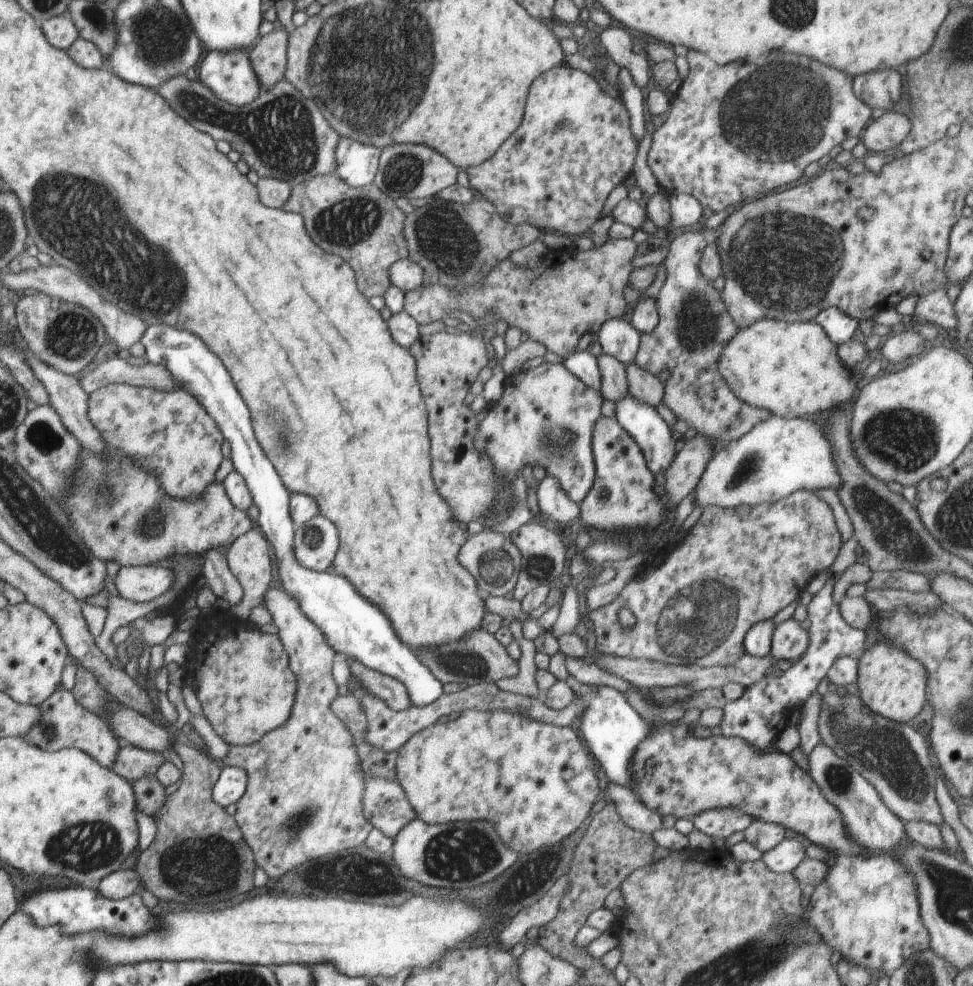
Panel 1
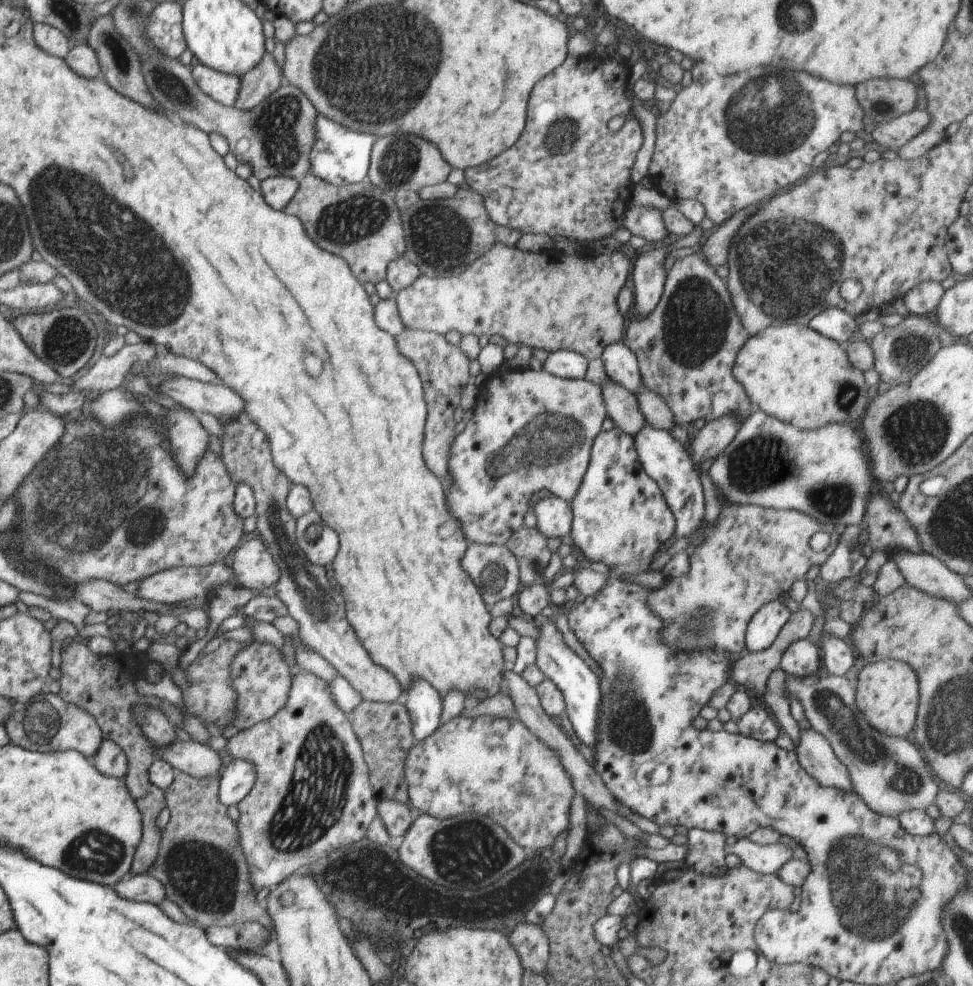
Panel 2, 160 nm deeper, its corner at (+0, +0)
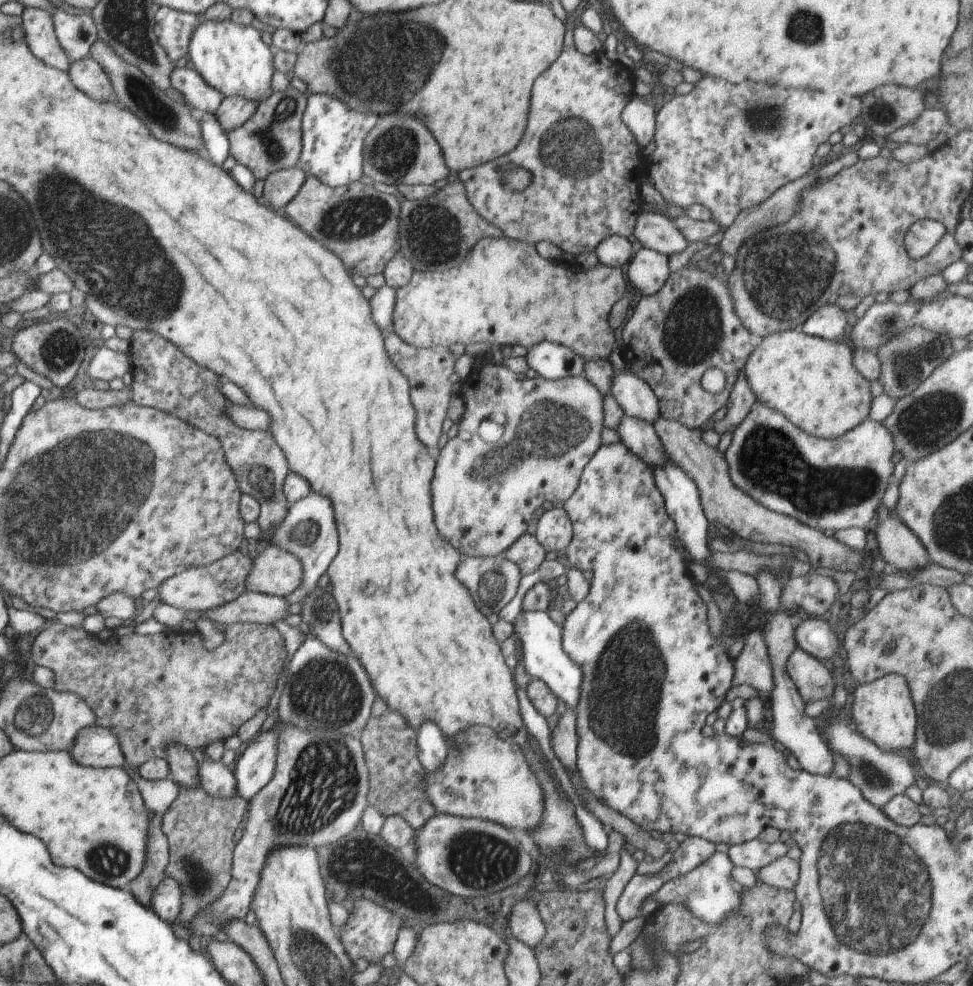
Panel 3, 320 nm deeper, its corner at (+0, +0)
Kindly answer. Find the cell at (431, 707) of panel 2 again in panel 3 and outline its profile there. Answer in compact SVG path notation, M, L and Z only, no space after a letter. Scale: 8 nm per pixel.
M425 721L417 732L417 755L426 773L439 771L448 758L448 748L440 728Z

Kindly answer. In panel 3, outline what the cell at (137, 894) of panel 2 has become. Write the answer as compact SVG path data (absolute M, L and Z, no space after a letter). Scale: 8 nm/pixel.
M166 877L152 895L153 911L168 924L178 921L181 913L183 888L173 878Z

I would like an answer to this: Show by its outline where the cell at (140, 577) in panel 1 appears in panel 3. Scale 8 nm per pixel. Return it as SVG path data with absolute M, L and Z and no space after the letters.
M241 551L233 552L215 563L205 567L192 567L180 574L166 579L159 586L158 597L166 605L172 605L185 611L210 611L238 599L247 590L247 578L253 569L255 555L246 555Z

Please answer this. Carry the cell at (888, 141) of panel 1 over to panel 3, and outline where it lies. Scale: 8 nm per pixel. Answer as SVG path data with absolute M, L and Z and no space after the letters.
M928 108L924 109L912 124L907 124L886 136L886 140L894 142L895 146L900 144L926 146L930 140L934 140L948 126L948 114L944 108Z

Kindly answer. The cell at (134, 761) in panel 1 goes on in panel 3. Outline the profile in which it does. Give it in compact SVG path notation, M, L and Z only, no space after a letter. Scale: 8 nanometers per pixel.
M98 723L80 731L68 752L85 767L122 767L126 760L118 737L108 727Z

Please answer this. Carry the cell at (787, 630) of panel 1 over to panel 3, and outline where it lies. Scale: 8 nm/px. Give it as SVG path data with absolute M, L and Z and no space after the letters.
M798 646L788 657L787 671L805 704L833 696L831 670Z

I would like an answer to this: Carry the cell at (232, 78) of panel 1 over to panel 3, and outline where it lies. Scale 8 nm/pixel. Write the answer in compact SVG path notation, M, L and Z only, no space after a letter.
M174 67L169 76L169 83L172 90L178 91L183 101L197 115L205 112L214 114L225 97L214 90L196 69Z

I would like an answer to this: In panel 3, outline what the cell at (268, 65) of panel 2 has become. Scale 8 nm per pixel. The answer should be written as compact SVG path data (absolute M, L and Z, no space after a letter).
M224 97L214 116L228 134L241 127L256 112L257 106L258 103L242 97Z

